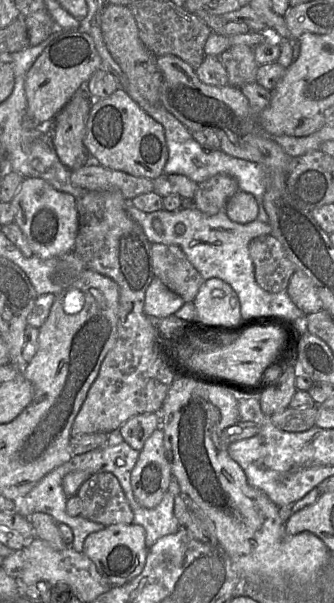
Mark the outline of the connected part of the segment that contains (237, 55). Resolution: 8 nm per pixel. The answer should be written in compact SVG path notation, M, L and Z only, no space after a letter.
M244 44L233 45L219 56L228 74L228 84L240 88L256 82L259 64L255 60L254 48Z

